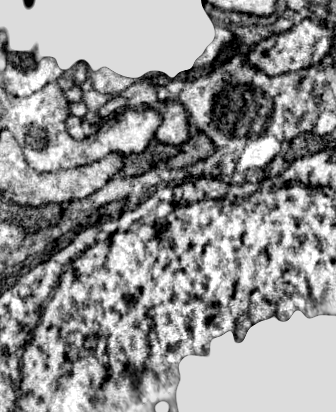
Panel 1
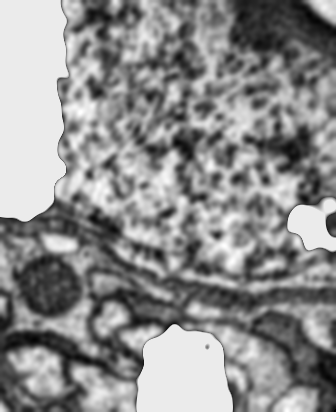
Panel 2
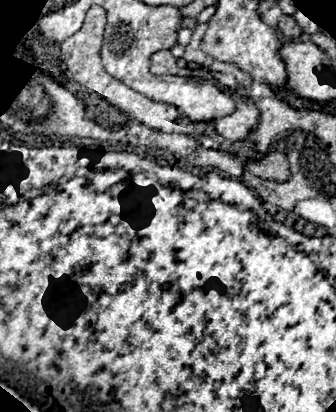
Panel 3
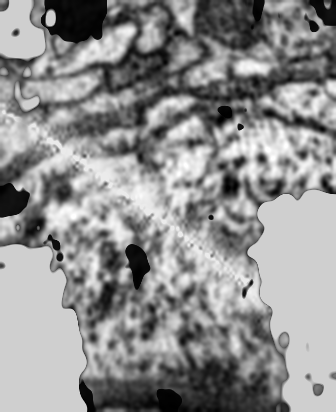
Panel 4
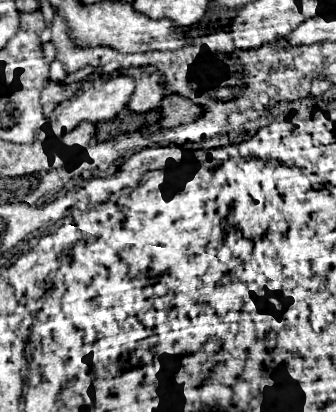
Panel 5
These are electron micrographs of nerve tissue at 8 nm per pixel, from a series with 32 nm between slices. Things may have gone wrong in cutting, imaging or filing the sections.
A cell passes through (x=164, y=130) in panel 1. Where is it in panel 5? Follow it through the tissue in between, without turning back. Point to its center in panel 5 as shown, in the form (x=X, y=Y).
(x=149, y=91)

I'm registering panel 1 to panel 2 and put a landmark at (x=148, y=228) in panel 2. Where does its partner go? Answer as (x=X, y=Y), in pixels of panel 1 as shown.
(x=197, y=224)

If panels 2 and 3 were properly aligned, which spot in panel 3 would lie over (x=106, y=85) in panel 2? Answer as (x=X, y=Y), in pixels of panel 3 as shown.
(x=253, y=364)

